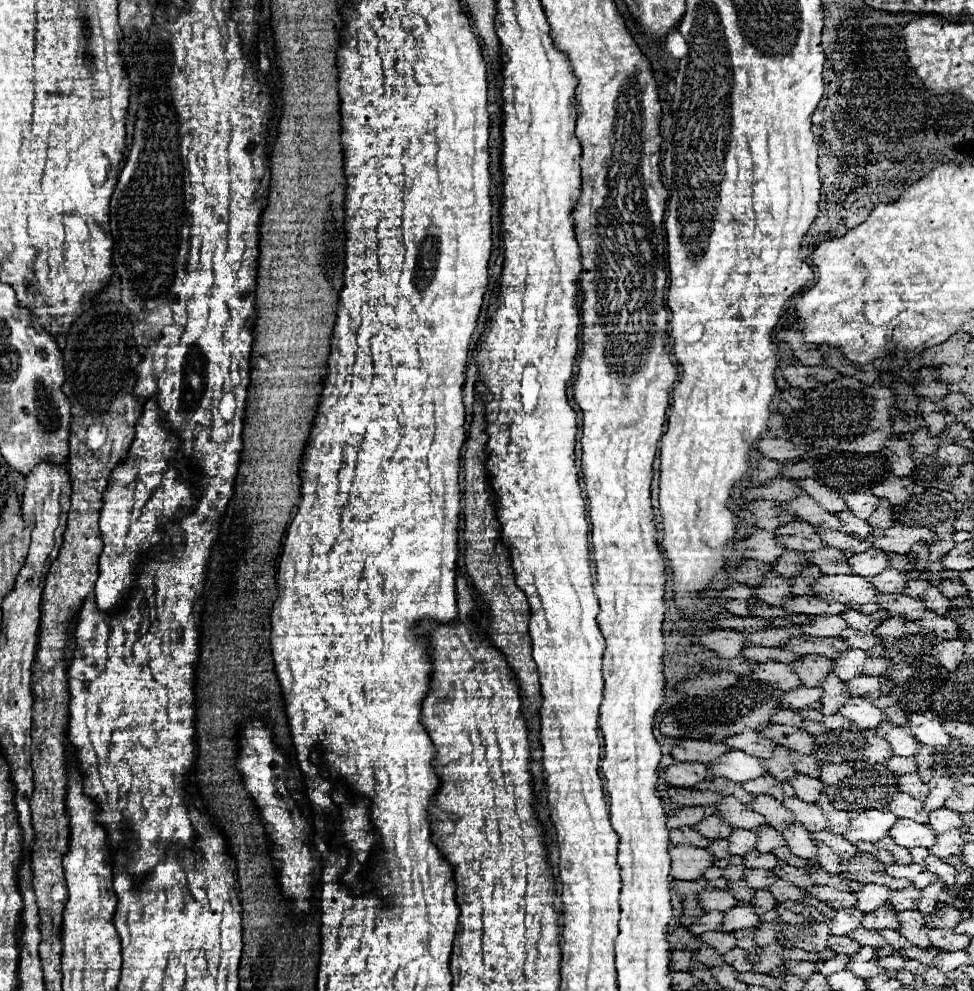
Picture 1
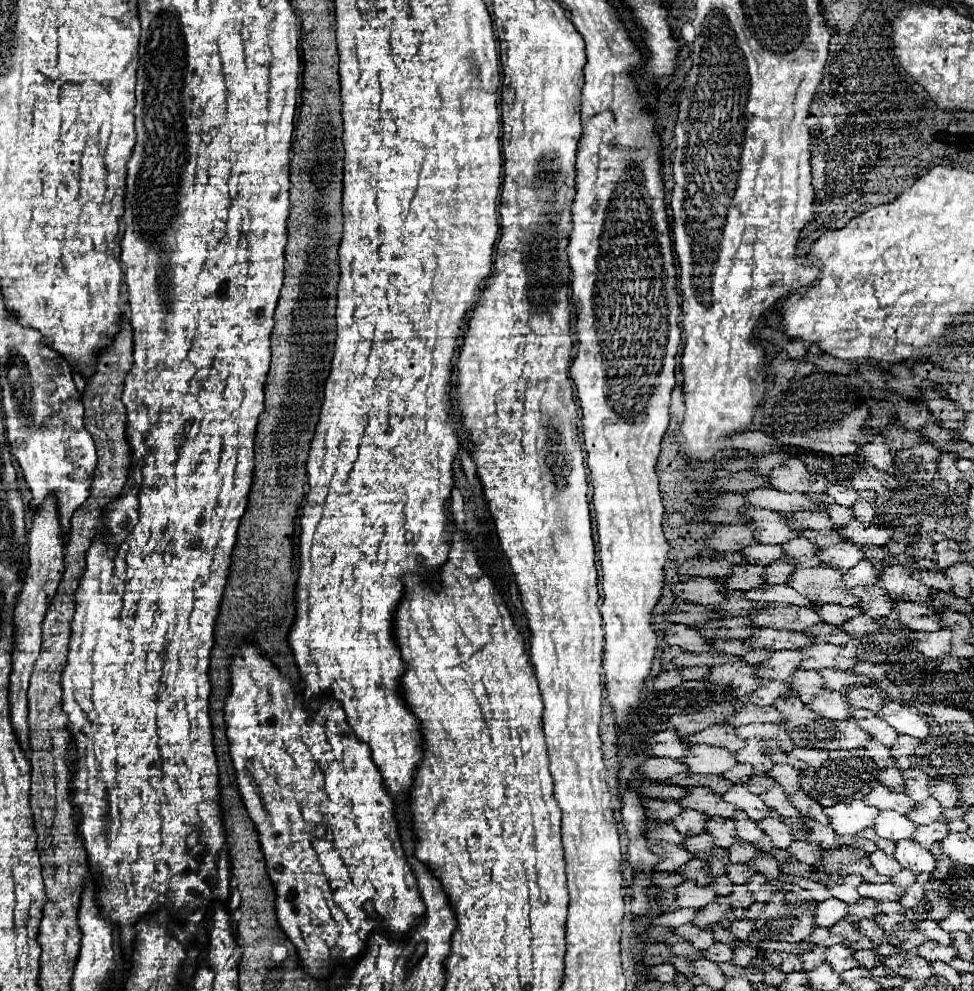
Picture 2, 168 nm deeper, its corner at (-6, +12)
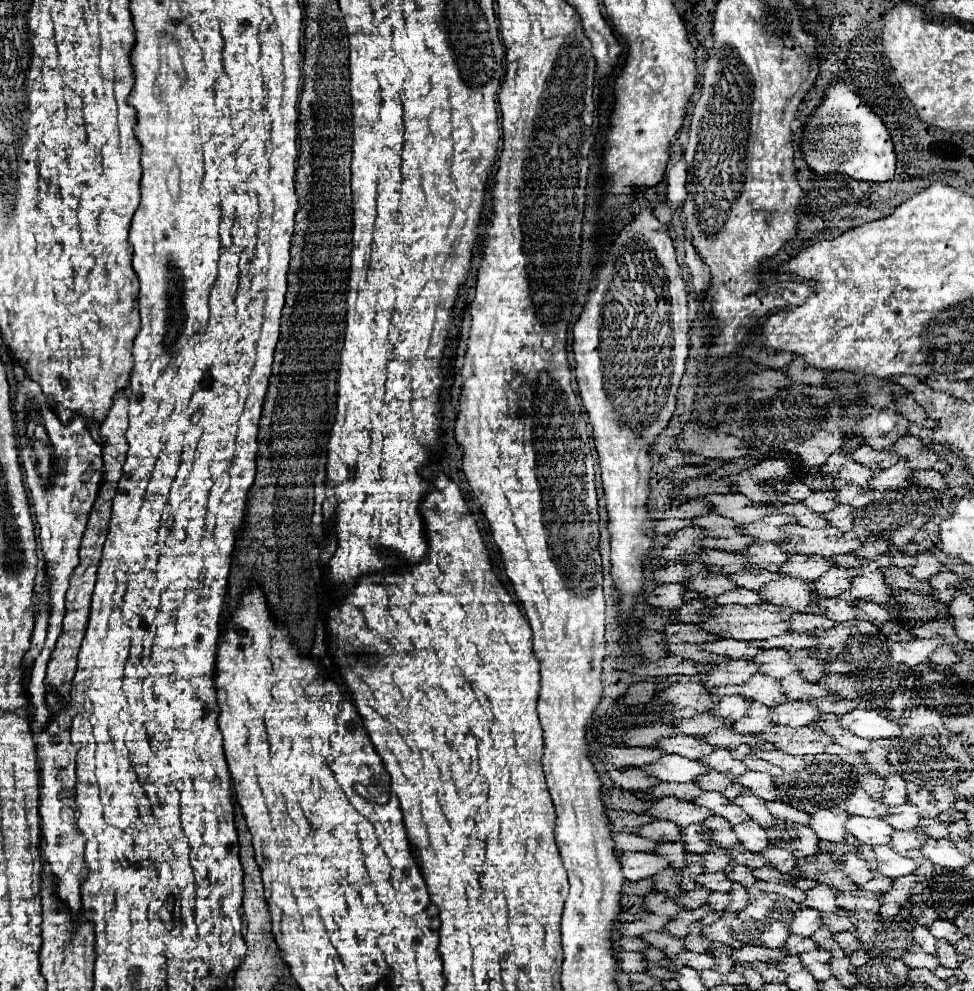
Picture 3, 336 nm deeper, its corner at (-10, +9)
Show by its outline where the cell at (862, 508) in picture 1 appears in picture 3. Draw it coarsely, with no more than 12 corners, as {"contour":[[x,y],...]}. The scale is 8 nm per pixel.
{"contour":[[816,491],[806,497],[812,511],[832,511],[838,505],[834,491]]}

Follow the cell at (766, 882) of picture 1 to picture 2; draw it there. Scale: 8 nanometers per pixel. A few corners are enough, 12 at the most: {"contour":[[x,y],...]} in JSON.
{"contour":[[728,864],[726,876],[732,884],[744,884],[754,872],[744,864]]}

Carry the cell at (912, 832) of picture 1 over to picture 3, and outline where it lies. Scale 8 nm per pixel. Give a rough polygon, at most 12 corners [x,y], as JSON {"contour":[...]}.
{"contour":[[852,817],[846,827],[858,841],[888,845],[894,827],[880,817]]}

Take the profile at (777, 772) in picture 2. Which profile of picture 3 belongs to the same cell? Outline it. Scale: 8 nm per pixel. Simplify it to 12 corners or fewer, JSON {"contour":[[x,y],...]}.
{"contour":[[748,771],[736,779],[766,801],[774,801],[778,789],[774,777]]}

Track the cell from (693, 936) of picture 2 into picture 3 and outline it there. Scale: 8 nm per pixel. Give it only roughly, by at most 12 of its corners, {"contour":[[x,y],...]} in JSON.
{"contour":[[646,933],[650,945],[662,949],[668,957],[684,951],[684,937]]}

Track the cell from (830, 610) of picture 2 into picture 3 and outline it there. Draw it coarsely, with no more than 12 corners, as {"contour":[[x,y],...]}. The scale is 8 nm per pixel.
{"contour":[[794,613],[792,631],[814,635],[838,623],[816,613]]}

